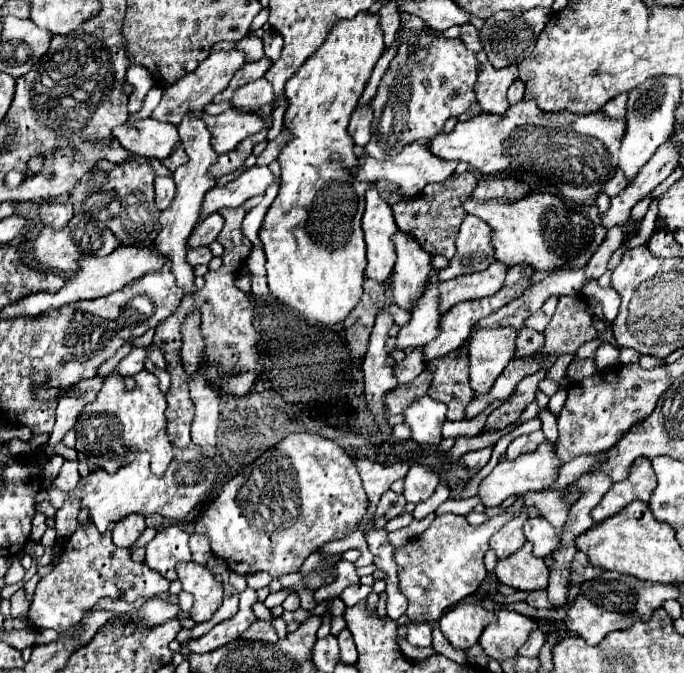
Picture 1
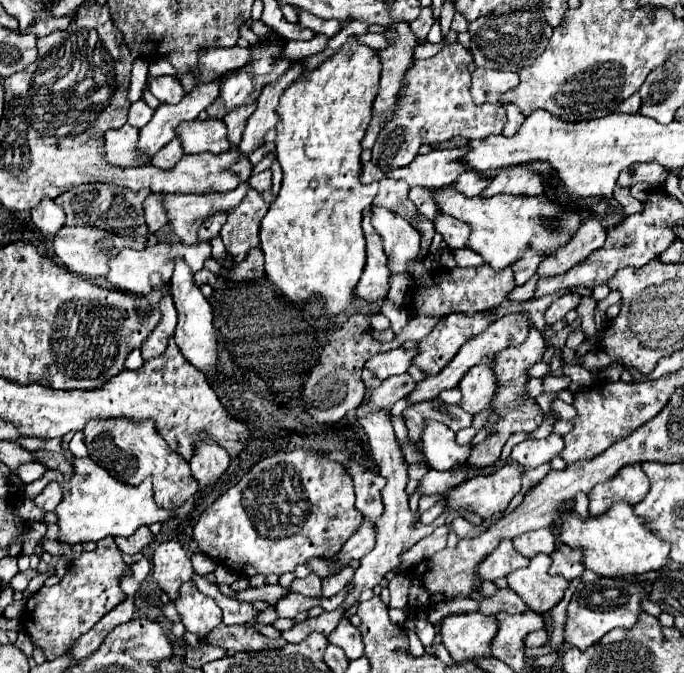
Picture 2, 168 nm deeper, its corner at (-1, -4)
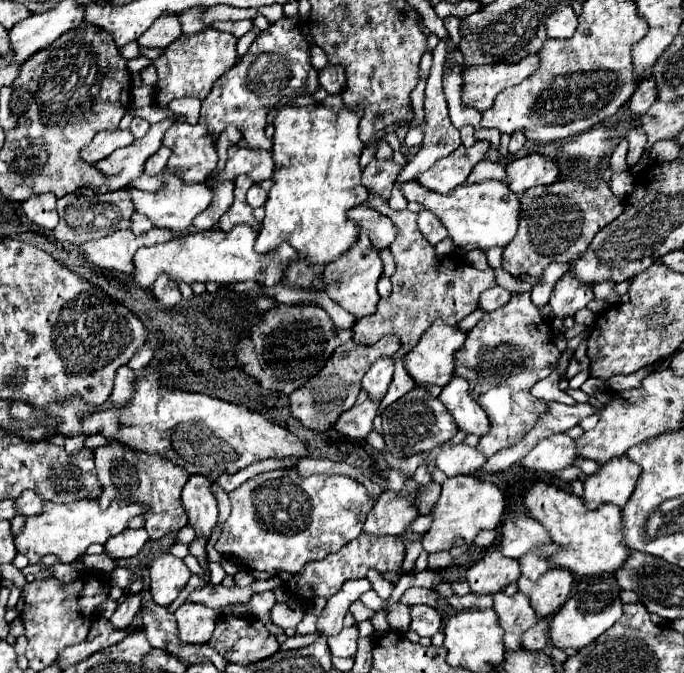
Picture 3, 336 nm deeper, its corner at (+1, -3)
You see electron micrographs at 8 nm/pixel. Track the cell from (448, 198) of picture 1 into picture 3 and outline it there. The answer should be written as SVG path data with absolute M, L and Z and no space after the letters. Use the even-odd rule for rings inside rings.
M480 161L474 165L472 173L468 175L466 183L480 183L486 179L496 179L496 181L504 181L506 171L502 163L494 163L494 161Z

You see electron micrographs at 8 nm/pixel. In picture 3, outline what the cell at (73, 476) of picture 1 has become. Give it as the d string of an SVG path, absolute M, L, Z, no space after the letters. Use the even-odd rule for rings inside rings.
M26 491L22 493L22 497L18 497L16 507L18 507L18 515L26 515L26 517L38 515L42 513L42 497L36 491Z

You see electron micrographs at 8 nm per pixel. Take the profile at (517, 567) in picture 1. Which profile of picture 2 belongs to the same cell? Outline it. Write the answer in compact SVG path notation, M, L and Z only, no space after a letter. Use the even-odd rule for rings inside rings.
M538 554L530 560L526 568L520 568L512 574L508 574L510 588L528 602L528 608L540 614L546 614L560 602L564 596L564 590L568 588L568 580L564 576L550 576L550 558L544 554Z

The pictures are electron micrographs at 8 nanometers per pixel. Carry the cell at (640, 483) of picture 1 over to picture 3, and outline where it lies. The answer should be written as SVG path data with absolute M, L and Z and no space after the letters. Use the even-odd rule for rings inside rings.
M626 455L610 459L584 481L584 505L588 509L596 509L604 503L624 507L634 493L640 471L640 465L632 463Z

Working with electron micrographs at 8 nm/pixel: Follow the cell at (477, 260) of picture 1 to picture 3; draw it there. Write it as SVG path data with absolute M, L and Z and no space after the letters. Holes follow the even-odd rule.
M422 209L418 213L418 229L428 241L442 241L448 237L448 229L442 225L442 221L428 209Z

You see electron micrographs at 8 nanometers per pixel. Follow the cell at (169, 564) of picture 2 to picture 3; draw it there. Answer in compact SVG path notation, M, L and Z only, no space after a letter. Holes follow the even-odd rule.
M162 553L150 567L150 593L156 605L168 607L190 579L190 569L172 553Z

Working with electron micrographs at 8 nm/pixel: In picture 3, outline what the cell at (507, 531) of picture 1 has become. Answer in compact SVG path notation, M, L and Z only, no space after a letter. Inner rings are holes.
M498 549L482 557L468 569L466 581L476 595L494 595L504 585L514 583L520 577L520 565L516 559L504 557Z

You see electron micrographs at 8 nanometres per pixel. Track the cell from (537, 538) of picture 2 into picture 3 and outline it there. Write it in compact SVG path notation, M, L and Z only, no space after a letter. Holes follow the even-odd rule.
M510 517L502 525L502 553L512 559L520 559L528 551L538 551L550 545L546 529L532 517Z

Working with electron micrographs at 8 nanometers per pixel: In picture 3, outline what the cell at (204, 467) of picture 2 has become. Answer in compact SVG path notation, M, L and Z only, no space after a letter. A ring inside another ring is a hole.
M190 475L190 479L182 489L182 503L188 513L188 525L196 529L196 539L188 547L190 547L190 553L200 561L204 571L208 571L206 541L218 519L216 497L212 493L214 483L216 481L210 479L208 475Z

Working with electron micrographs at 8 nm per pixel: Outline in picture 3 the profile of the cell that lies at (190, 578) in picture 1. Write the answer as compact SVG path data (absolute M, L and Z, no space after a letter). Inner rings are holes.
M186 601L174 613L178 623L178 635L186 643L208 643L218 615L220 613L216 609Z

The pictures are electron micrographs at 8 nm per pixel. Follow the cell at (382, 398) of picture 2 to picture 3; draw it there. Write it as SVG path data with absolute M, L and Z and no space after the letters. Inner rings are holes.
M366 399L362 405L354 405L346 413L342 413L336 423L336 429L348 437L362 439L372 431L372 421L376 417L376 409L378 409L378 401Z

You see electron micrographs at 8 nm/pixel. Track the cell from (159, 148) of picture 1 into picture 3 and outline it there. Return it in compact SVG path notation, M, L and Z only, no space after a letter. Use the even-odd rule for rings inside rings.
M118 129L118 131L102 131L98 133L92 143L82 149L82 159L88 163L98 163L102 157L108 157L120 147L126 147L134 141L134 135L130 129Z

